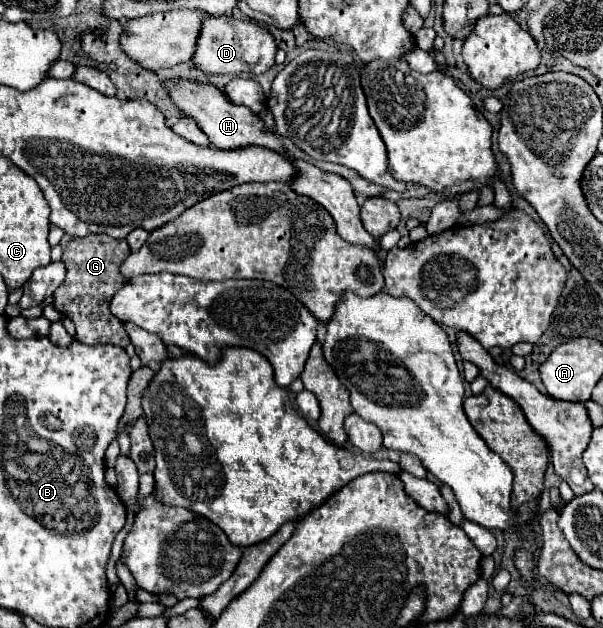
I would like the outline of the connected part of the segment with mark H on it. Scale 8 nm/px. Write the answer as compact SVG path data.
M187 78L163 80L163 86L167 88L173 106L183 116L193 118L197 122L197 126L207 134L209 142L215 148L233 150L233 148L239 148L239 146L259 144L259 146L267 146L267 148L273 148L273 150L285 154L279 136L275 136L273 132L269 132L265 128L263 120L257 114L253 114L249 108L239 106L239 104L233 104L221 88L217 88L213 84L201 84L201 82L195 82L195 80L187 80Z

